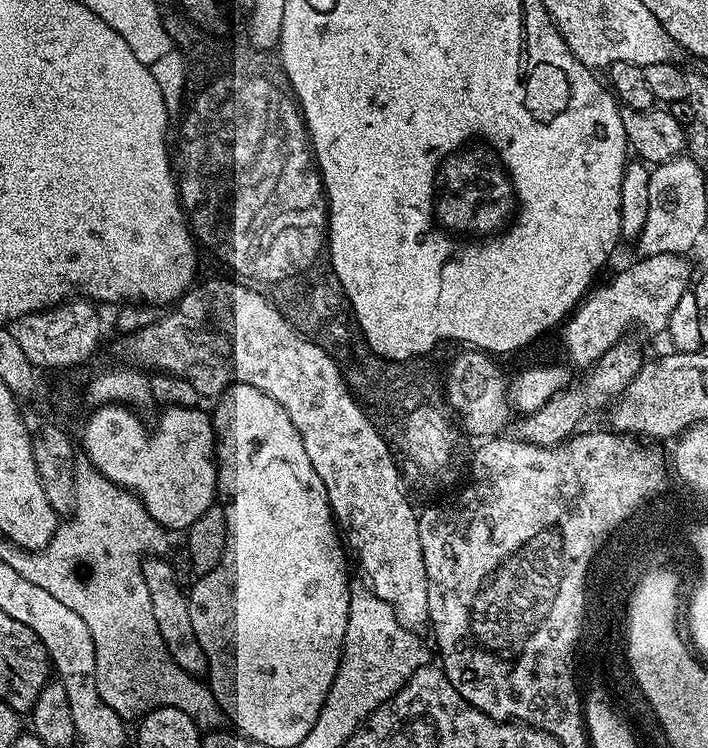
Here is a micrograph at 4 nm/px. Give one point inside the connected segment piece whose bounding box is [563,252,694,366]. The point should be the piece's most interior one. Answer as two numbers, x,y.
644,296

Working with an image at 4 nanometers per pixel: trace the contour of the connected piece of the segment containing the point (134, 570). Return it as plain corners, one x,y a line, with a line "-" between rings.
77,459
74,471
76,504
72,507
71,515
57,527
52,541
43,550
27,557
28,561
22,565
25,580
34,582
35,586
42,586
86,622
94,640
97,692
102,703
112,708
117,715
132,722
143,716
146,710
163,706
190,714
190,718
201,729
215,729
219,725
216,723
222,720
222,709
216,703
211,687
203,679
179,668
174,658
170,658
162,642
162,634
158,634
158,622
154,622
154,609
150,607
150,590
146,586
142,566
149,554
163,553
160,551
164,548
166,529
148,513
136,493
127,492
125,488
110,482
87,459

